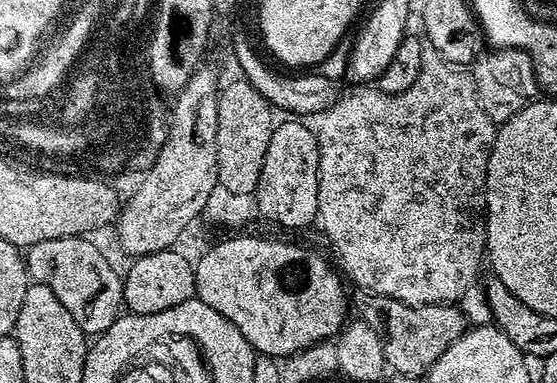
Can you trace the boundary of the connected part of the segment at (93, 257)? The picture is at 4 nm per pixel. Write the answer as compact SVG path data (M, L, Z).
M77 236L74 238L55 238L54 240L42 240L38 244L27 247L26 265L28 277L32 282L42 284L62 300L62 308L74 316L78 328L82 328L85 336L99 336L105 334L122 313L124 305L124 279L121 271L112 267L112 262L92 243L93 239L88 236Z

